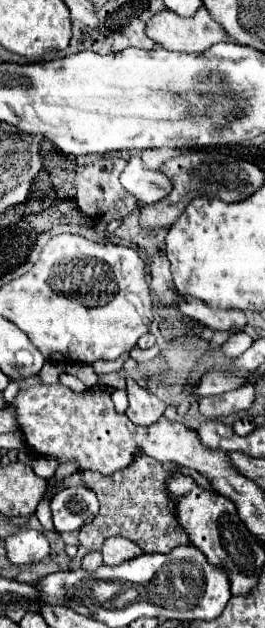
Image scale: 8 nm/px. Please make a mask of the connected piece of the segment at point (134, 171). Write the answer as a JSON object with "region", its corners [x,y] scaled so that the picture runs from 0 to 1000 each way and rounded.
{"region":[[[502,248],[479,268],[457,274],[457,296],[494,306],[525,322],[577,325],[638,309],[645,287],[592,271],[540,268],[532,252]]]}

